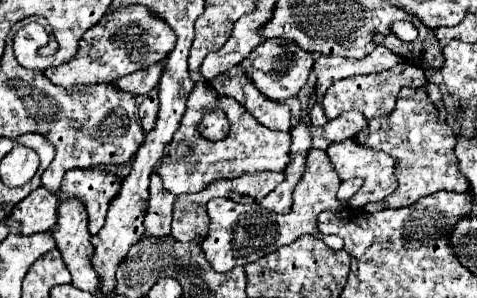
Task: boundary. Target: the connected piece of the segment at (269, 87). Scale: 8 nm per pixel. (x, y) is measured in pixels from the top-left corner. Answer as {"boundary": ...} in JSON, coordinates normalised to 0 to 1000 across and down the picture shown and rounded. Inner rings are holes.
{"boundary":[[[570,128],[570,134],[553,134],[507,215],[503,228],[528,262],[532,289],[562,322],[566,336],[591,342],[600,329],[612,329],[629,309],[629,295],[642,282],[646,248],[654,235],[658,215],[658,188],[650,174],[637,174],[625,148],[608,141],[608,134],[587,134],[587,128]]]}

